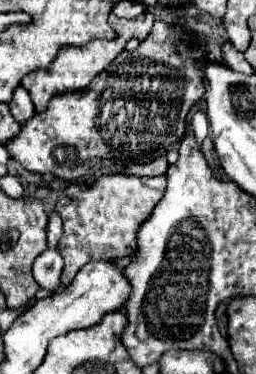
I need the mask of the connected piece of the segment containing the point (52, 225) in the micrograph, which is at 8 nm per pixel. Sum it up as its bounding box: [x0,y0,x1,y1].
[47,210,63,248]

